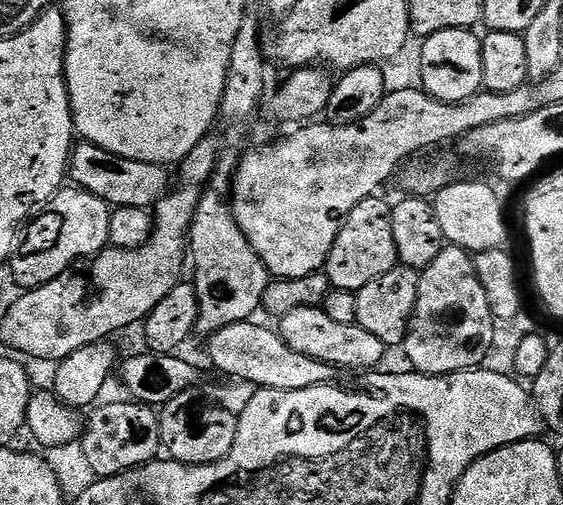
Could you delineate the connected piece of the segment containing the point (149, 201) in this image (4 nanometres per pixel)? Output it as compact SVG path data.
M79 141L77 145L75 145L73 154L70 156L68 178L75 187L100 196L100 200L107 202L111 208L131 206L132 208L145 210L157 206L159 200L166 197L172 186L172 174L170 173L171 171L165 166L144 164L136 160L124 160L112 152L104 152L104 148L96 148L91 142Z

